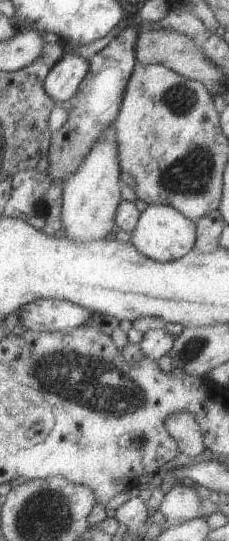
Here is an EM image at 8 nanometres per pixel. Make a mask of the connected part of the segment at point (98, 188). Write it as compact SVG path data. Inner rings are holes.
M113 125L102 131L79 169L63 183L63 228L67 237L80 240L106 238L113 229L118 205L122 201L121 166L117 132Z

